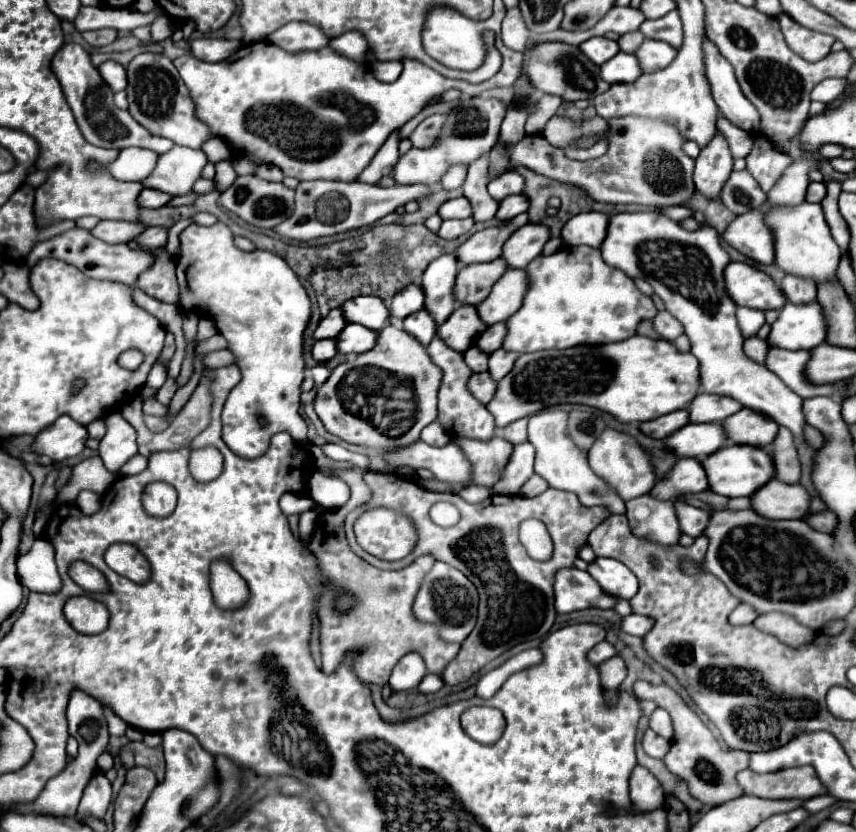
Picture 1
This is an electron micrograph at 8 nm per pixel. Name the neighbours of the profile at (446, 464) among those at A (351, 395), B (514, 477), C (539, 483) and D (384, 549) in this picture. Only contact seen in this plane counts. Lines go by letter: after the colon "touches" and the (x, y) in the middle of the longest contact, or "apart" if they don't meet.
A: touches (402, 448)
B: apart
C: apart
D: apart

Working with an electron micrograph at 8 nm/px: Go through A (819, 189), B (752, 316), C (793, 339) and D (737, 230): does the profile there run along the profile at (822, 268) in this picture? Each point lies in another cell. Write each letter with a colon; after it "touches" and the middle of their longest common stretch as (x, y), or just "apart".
A: touches (811, 202)
B: apart
C: apart
D: touches (771, 232)

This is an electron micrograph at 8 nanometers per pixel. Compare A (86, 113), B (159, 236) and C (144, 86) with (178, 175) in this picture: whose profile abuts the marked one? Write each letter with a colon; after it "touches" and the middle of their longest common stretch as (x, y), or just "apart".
A: touches (166, 151)
B: apart
C: touches (187, 146)

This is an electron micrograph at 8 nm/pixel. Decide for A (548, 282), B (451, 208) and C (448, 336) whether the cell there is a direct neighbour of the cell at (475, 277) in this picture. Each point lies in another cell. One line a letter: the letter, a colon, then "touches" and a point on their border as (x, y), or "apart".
A: apart
B: apart
C: touches (466, 304)

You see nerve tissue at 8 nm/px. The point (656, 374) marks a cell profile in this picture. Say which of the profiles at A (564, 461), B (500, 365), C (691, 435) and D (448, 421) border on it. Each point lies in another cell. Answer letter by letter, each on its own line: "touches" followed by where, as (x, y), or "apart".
A: touches (540, 411)
B: touches (509, 370)
C: apart
D: touches (491, 415)

